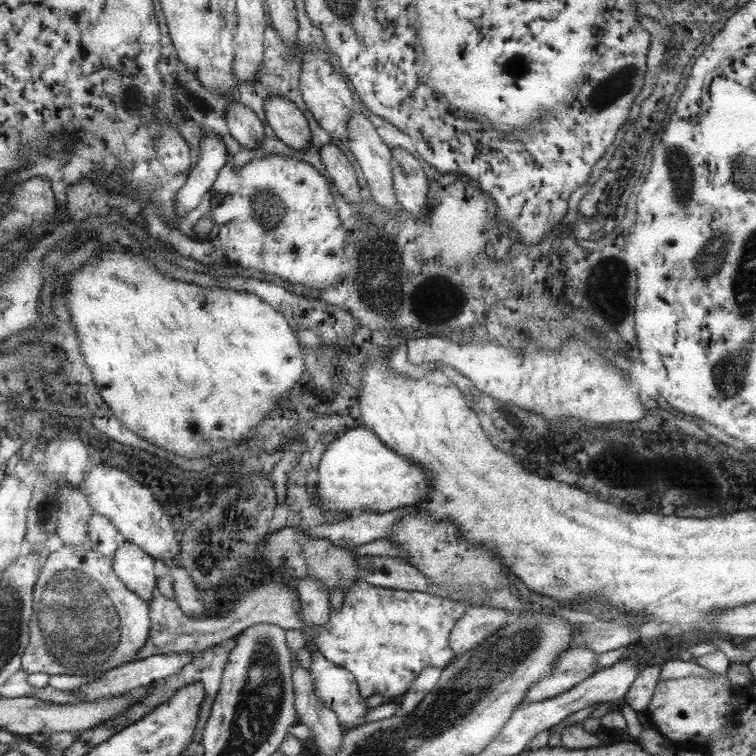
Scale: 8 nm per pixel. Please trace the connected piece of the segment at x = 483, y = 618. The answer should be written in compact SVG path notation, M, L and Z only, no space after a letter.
M470 604L464 617L450 634L449 645L459 657L476 648L486 638L490 638L490 634L496 634L498 630L502 630L510 621L510 614L504 609Z

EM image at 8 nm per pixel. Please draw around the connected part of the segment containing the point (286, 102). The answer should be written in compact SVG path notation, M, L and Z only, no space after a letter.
M270 93L263 102L267 123L276 137L294 150L303 151L312 142L307 117L295 102L284 95Z

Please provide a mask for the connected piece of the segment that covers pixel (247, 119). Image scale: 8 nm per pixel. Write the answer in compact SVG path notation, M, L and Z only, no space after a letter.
M232 101L225 108L225 119L231 136L241 147L253 149L264 140L264 126L257 114L245 104Z

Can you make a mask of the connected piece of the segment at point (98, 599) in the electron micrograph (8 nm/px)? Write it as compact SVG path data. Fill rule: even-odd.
M68 544L52 553L46 560L37 584L36 602L40 604L32 621L33 639L25 654L23 665L28 674L46 672L50 675L96 676L128 661L136 660L138 652L144 648L152 633L149 603L134 594L134 591L118 578L117 571L108 561L109 558L91 548L78 550L77 547Z

